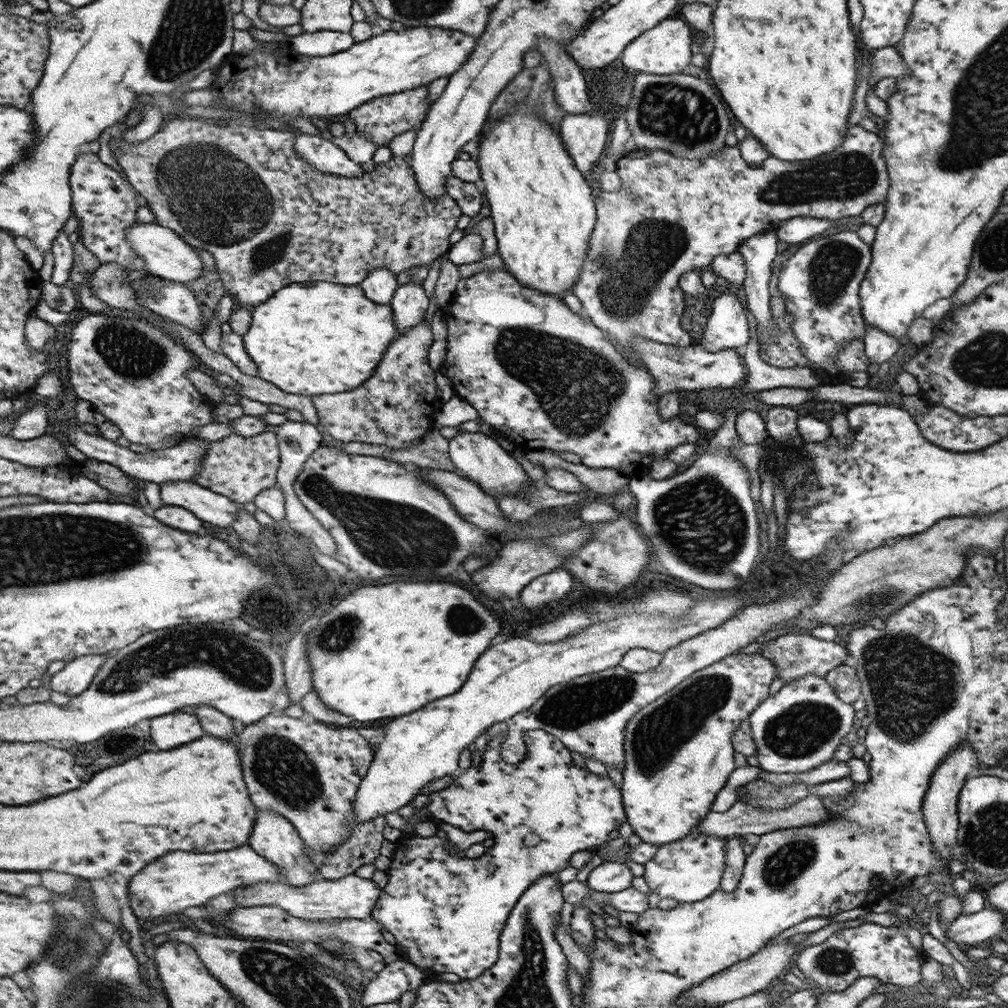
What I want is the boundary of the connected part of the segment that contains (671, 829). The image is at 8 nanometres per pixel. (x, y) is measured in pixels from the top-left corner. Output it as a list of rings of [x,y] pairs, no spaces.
[[[735,653],[693,672],[676,689],[666,692],[629,720],[624,732],[625,767],[621,795],[634,834],[644,842],[660,847],[684,838],[711,811],[716,794],[726,786],[728,776],[736,768],[733,732],[769,698],[770,685],[776,675],[777,668],[764,656]]]

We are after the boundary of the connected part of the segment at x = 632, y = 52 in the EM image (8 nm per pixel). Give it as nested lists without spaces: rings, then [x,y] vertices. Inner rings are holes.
[[[676,17],[666,18],[656,27],[643,32],[622,51],[620,56],[622,64],[634,72],[657,75],[680,74],[691,64],[693,54],[690,51],[690,44],[695,37],[694,30],[684,20]]]

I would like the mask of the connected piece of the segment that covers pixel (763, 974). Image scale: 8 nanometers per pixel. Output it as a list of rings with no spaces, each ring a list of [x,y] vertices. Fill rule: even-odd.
[[[789,938],[784,939],[777,945],[765,945],[746,960],[741,960],[727,968],[727,970],[716,973],[709,979],[703,980],[700,984],[685,990],[681,994],[681,999],[677,1000],[677,1004],[687,1004],[687,1006],[703,1004],[703,1006],[708,1007],[715,1006],[715,1004],[723,1005],[724,1003],[752,996],[783,978],[798,954],[798,952],[794,951],[794,946],[796,945],[790,943]]]

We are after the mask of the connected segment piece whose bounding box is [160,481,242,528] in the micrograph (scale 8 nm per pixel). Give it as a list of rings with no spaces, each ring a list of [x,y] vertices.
[[[194,481],[162,483],[160,498],[166,505],[179,506],[193,512],[200,520],[220,528],[232,526],[242,503],[212,492]]]

